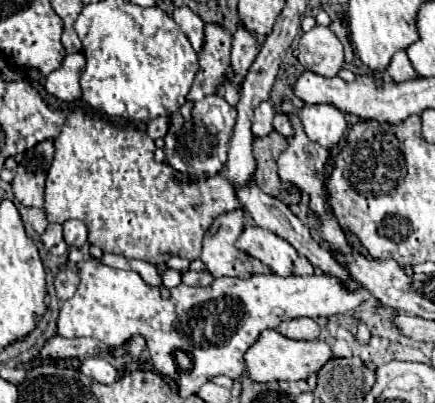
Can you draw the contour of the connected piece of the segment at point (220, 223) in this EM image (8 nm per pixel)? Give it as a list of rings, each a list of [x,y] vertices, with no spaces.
[[[233,210],[229,214],[217,216],[213,226],[205,232],[203,238],[203,252],[199,260],[211,272],[213,278],[221,276],[241,276],[245,272],[251,274],[267,274],[269,268],[259,260],[253,260],[241,254],[235,248],[235,240],[243,232],[245,212]]]

